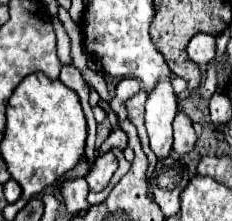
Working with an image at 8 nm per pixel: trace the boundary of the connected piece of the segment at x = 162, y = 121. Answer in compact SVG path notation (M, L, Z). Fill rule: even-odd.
M164 78L146 100L146 130L150 138L150 148L158 158L166 158L172 148L172 120L178 112L178 98L172 88L172 80Z

